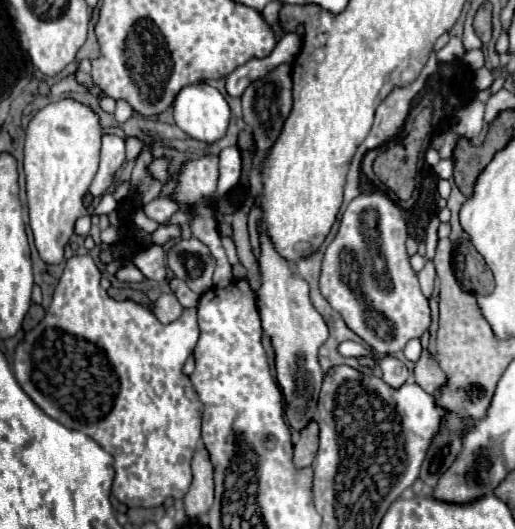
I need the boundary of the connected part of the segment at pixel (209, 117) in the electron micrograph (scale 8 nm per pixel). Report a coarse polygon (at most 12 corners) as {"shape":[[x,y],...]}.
{"shape":[[187,85],[173,117],[189,137],[213,143],[229,125],[225,97]]}

